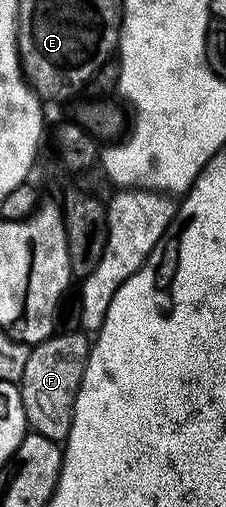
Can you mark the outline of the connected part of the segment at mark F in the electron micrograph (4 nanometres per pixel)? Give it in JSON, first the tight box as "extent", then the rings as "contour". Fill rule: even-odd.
{"extent":[18,331,92,442],"contour":[[[59,331],[28,352],[25,371],[18,382],[19,394],[23,400],[28,426],[50,441],[66,442],[75,414],[75,397],[83,382],[83,372],[91,347],[92,342],[86,332]]]}

